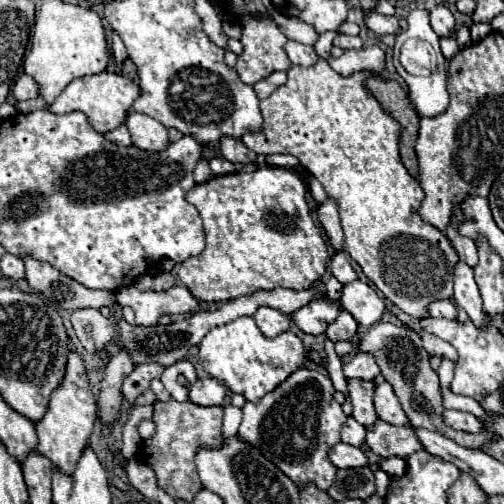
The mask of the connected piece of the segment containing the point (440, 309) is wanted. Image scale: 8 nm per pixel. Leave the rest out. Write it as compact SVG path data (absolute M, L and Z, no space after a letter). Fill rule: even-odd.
M436 300L428 306L428 312L432 318L446 318L446 320L456 320L458 308L450 300Z

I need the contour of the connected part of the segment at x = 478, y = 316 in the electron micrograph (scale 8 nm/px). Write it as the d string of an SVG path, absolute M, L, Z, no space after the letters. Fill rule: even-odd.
M458 262L454 270L454 300L468 314L468 318L474 322L476 328L482 330L488 328L488 320L482 310L482 298L474 280L474 272L464 262Z

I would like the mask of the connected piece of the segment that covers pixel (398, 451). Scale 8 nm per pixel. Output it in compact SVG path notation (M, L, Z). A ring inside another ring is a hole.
M376 420L370 428L366 428L366 444L370 450L382 458L400 456L408 458L410 454L422 450L422 444L414 436L412 428L392 426L384 420Z

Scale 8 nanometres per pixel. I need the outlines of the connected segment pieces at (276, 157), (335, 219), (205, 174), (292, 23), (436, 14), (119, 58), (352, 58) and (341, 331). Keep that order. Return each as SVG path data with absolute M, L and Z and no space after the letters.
M274 154L266 156L266 163L287 169L295 169L299 165L298 159L290 154Z
M328 198L324 204L320 204L318 220L320 220L320 226L324 228L332 248L340 250L344 246L344 234L342 234L342 224L340 224L338 208L336 208L336 202L332 198Z
M200 160L196 164L196 168L194 168L194 180L196 180L196 184L202 184L208 178L212 178L212 170L210 170L210 166L208 166L206 160Z
M272 12L272 18L274 22L282 28L282 32L290 38L290 40L296 40L296 42L302 42L302 44L316 44L316 40L320 38L318 32L314 32L314 28L310 28L310 24L306 22L300 22L298 18L290 18L290 16L282 16L278 12Z
M438 4L438 6L430 12L430 20L432 20L432 30L434 30L438 36L450 36L450 34L454 34L454 30L456 30L456 22L454 22L452 12L450 12L446 6L442 6L442 4Z
M114 32L114 36L112 36L112 56L114 56L114 60L116 60L118 66L128 58L126 46L124 46L124 42L120 40L120 36L118 36L116 32Z
M378 46L362 50L346 50L340 58L328 58L328 62L342 76L350 76L360 70L370 70L372 74L380 74L384 70L384 52Z
M342 310L340 316L336 318L336 322L332 322L332 324L328 326L326 338L332 340L332 342L338 342L338 340L350 340L350 338L354 338L356 328L358 328L358 324L354 322L354 318L352 318L346 310Z

